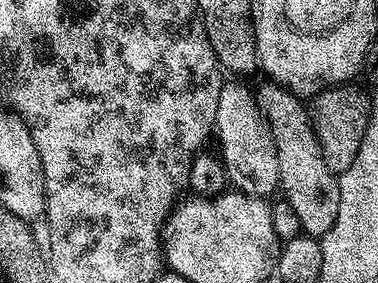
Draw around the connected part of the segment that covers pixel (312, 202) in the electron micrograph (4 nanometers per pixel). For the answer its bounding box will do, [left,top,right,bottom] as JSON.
[254,81,340,240]

